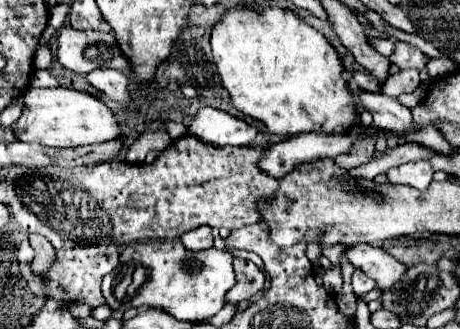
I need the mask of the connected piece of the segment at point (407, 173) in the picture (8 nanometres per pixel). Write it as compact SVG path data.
M412 161L412 163L404 163L396 169L390 169L388 173L388 181L390 183L404 183L410 187L416 187L418 191L428 189L434 169L428 165L428 161Z

